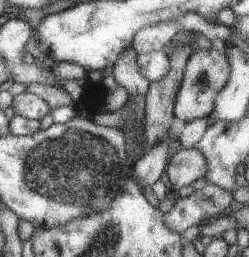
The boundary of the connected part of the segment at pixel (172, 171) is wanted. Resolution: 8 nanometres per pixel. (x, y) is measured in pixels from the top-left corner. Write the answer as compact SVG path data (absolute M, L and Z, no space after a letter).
M181 148L178 153L171 155L166 167L167 177L170 179L173 187L178 189L180 187L187 187L196 179L204 177L208 172L208 163L204 153L197 148Z

